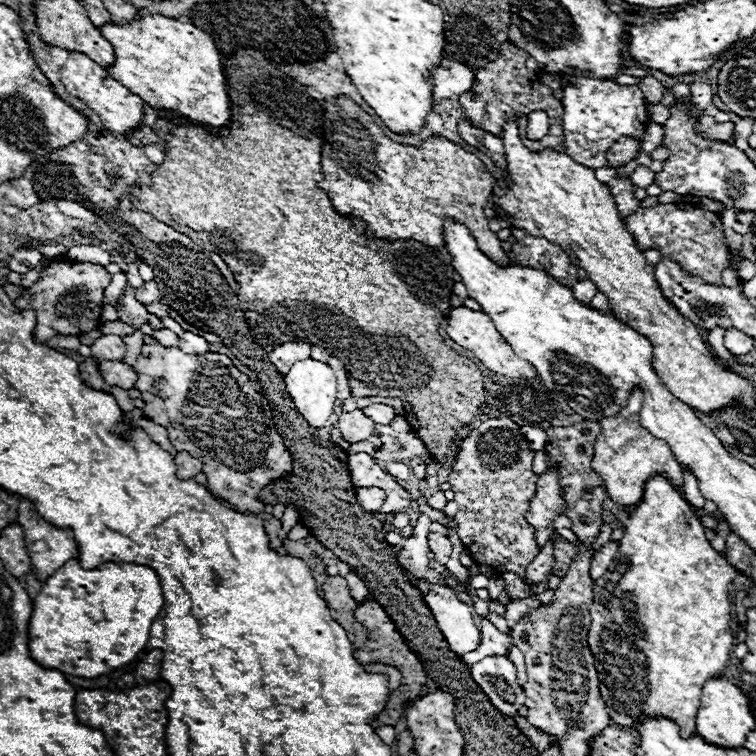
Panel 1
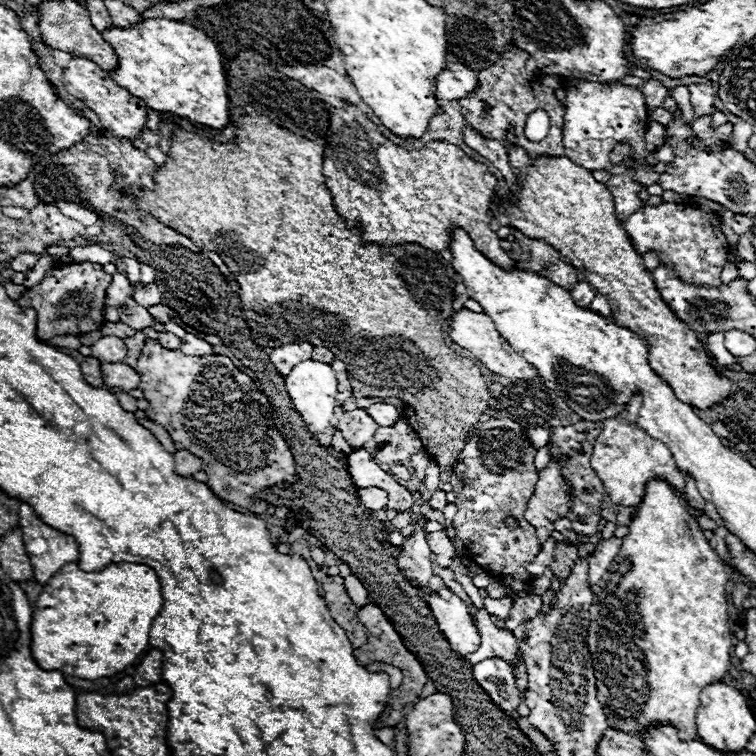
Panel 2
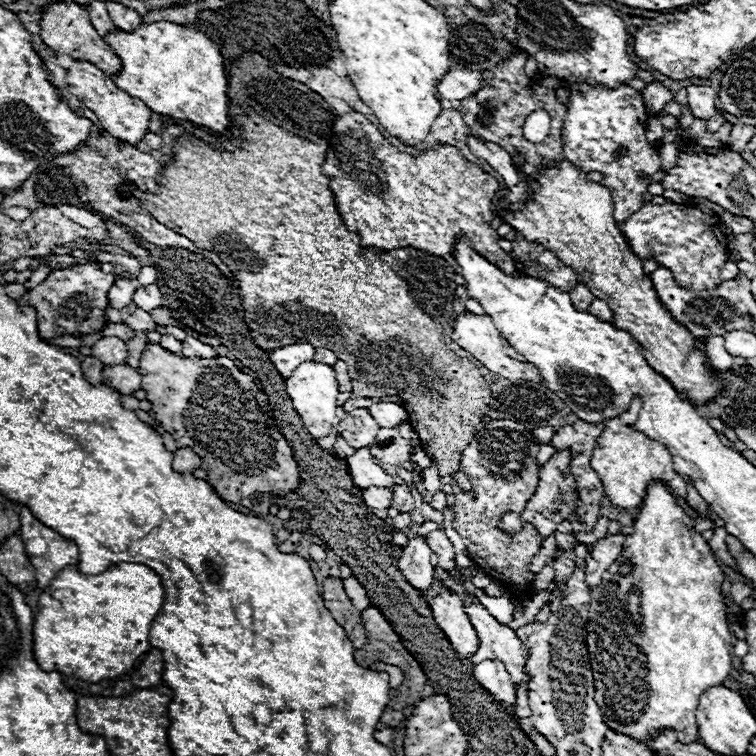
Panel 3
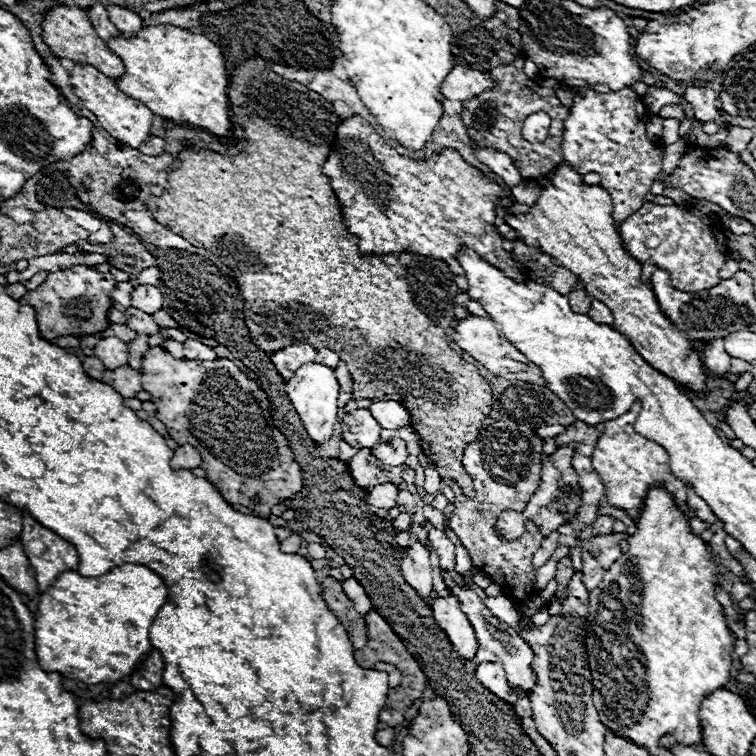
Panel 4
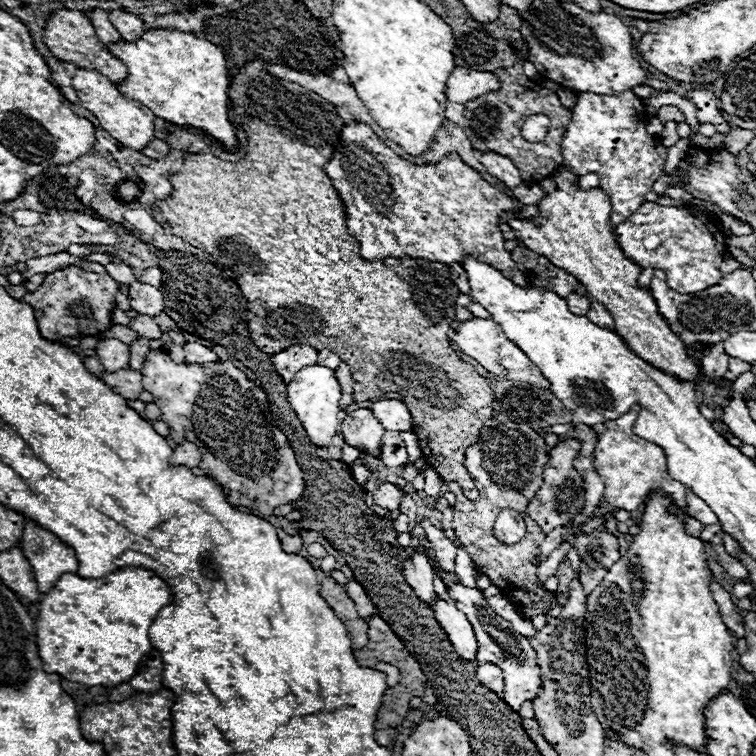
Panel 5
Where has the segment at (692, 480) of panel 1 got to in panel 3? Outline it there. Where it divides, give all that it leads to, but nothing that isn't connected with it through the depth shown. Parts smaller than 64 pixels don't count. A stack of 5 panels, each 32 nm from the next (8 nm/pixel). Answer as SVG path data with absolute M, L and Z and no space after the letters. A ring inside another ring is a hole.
M688 480L688 490L686 490L686 502L688 502L688 506L692 506L700 516L708 516L708 504L706 504L706 500L698 494L698 490L692 486L690 480Z

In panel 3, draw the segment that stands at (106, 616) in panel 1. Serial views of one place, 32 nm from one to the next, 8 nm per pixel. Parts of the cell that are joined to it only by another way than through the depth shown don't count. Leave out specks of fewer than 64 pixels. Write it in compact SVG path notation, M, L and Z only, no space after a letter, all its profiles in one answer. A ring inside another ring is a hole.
M116 564L102 574L82 574L76 566L66 566L52 578L50 586L40 594L32 636L34 658L46 672L62 672L64 676L98 682L102 678L116 678L134 666L140 654L150 650L148 632L152 620L164 604L164 588L158 574L144 564Z

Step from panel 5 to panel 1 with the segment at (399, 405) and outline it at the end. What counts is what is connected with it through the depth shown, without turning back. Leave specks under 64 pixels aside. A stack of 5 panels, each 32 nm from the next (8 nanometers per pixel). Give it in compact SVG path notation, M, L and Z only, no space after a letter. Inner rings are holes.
M372 404L372 406L364 408L362 412L364 412L368 418L372 418L376 424L382 424L382 422L390 424L390 420L396 416L396 412L394 412L390 406L386 406L386 404Z

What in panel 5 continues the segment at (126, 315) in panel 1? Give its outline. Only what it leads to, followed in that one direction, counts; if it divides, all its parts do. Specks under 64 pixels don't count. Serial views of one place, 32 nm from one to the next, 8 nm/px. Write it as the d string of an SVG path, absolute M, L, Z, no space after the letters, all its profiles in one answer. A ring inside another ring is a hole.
M128 310L126 314L130 318L128 328L134 330L138 336L146 336L146 338L160 338L162 336L162 330L158 328L158 324L154 324L154 320L150 316L144 316L136 310Z

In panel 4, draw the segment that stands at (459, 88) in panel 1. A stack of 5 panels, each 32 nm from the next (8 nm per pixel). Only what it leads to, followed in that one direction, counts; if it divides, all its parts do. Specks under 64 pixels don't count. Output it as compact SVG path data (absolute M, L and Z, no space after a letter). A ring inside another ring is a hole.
M454 66L446 76L446 80L442 82L442 96L446 100L464 102L466 98L474 98L490 86L492 86L492 80L486 78L484 72L470 70L466 66Z

